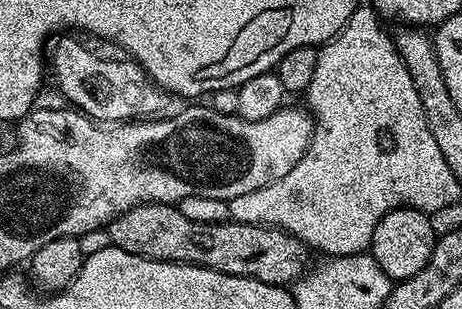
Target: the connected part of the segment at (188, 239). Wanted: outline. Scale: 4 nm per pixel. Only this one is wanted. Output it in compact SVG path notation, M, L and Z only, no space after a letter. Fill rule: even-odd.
M146 203L139 207L131 207L131 211L119 215L108 225L108 233L108 244L123 251L131 251L131 255L180 265L198 265L204 269L219 271L223 275L259 279L259 283L271 283L282 287L292 286L310 264L310 250L298 237L284 233L282 229L275 229L271 225L248 225L232 219L219 223L195 223L195 219L187 219L187 215L183 215L183 211L179 211L173 203Z

